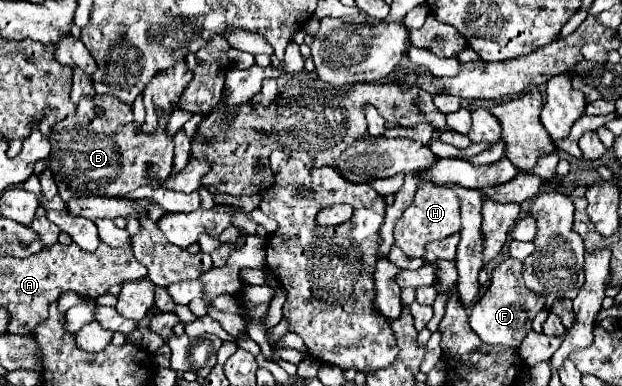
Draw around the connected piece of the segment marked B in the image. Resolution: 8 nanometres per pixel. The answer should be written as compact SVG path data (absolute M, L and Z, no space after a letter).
M95 94L93 100L81 100L77 104L77 112L73 116L67 116L65 120L57 122L51 130L51 154L49 154L49 168L53 172L53 178L59 186L59 196L67 202L75 198L75 188L87 188L85 194L97 192L97 194L127 194L143 184L149 184L153 190L159 188L157 180L149 180L145 174L155 174L157 178L167 178L173 168L173 156L175 156L175 144L173 136L167 134L167 122L169 118L161 116L161 124L157 126L157 132L143 132L137 130L133 120L133 106L117 100L117 96L99 96Z

